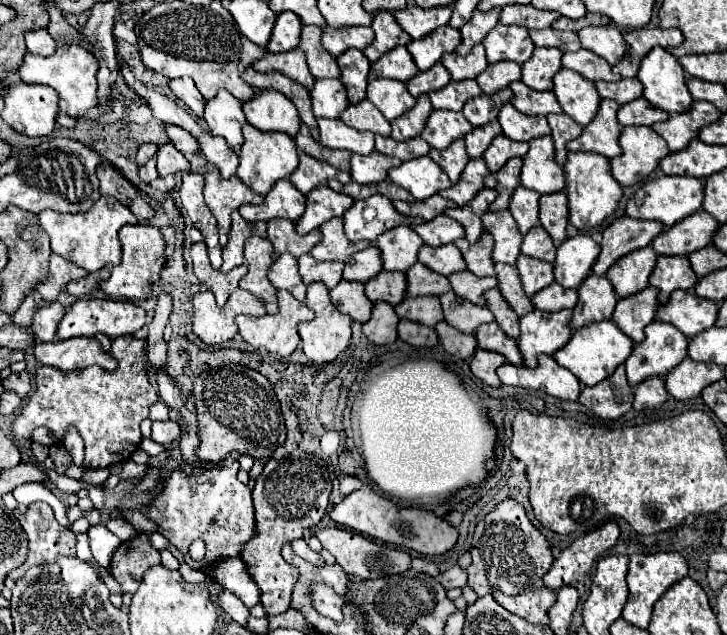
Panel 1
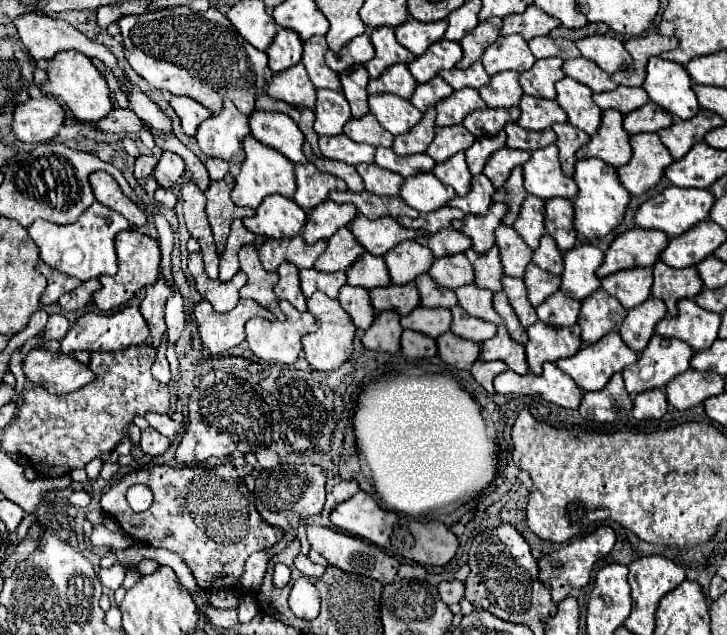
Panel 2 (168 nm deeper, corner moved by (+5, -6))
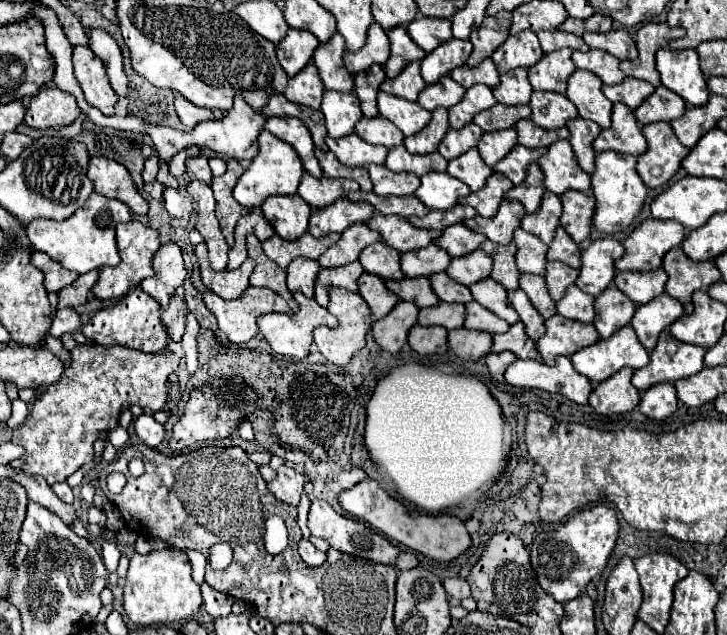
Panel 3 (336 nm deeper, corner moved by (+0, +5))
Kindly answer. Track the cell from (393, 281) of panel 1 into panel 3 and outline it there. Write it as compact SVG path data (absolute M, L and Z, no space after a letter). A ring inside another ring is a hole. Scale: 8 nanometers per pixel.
M403 278L399 280L387 280L385 282L387 288L397 294L401 300L409 300L413 302L417 308L427 308L427 306L435 306L439 302L439 298L435 296L435 292L431 290L429 278Z

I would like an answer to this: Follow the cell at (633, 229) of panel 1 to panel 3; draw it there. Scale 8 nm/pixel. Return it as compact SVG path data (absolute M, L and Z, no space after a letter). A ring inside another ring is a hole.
M643 220L625 240L625 254L615 262L617 270L655 270L661 266L665 252L679 246L685 228L673 220Z

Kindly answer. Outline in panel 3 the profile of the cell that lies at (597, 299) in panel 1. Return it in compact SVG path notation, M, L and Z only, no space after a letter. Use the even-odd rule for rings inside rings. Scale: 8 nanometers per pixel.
M611 284L595 298L595 310L597 320L593 320L593 326L597 328L599 338L609 338L615 330L629 324L635 314L635 304Z

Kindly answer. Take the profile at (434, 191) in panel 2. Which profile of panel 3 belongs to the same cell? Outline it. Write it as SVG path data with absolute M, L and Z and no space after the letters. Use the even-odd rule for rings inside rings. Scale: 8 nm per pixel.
M427 172L421 176L421 186L415 192L415 196L433 210L447 210L467 194L471 194L471 190L447 172Z

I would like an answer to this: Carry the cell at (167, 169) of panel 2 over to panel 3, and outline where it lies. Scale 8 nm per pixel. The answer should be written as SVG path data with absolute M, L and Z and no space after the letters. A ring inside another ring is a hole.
M197 146L179 150L179 152L169 160L169 172L171 172L175 178L179 178L179 176L185 172L185 160L191 158L191 156L195 156L195 154L199 154L199 152L201 152L201 150L199 150Z

